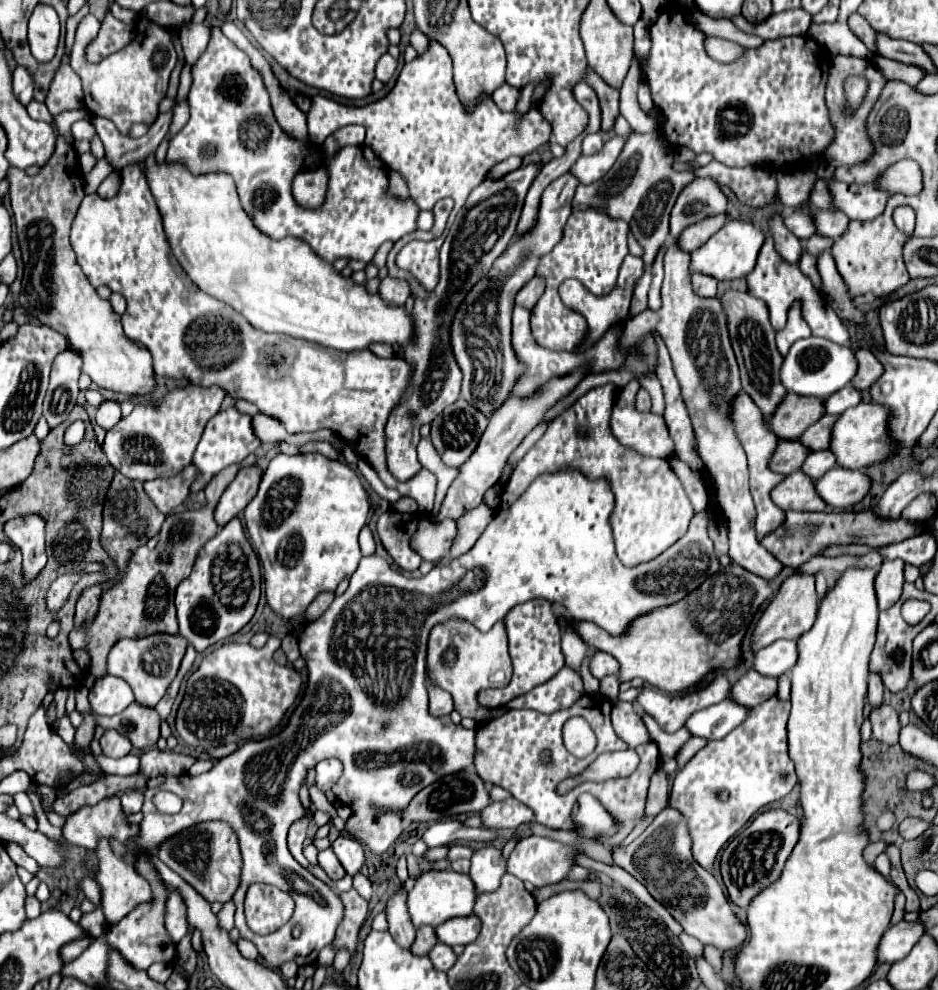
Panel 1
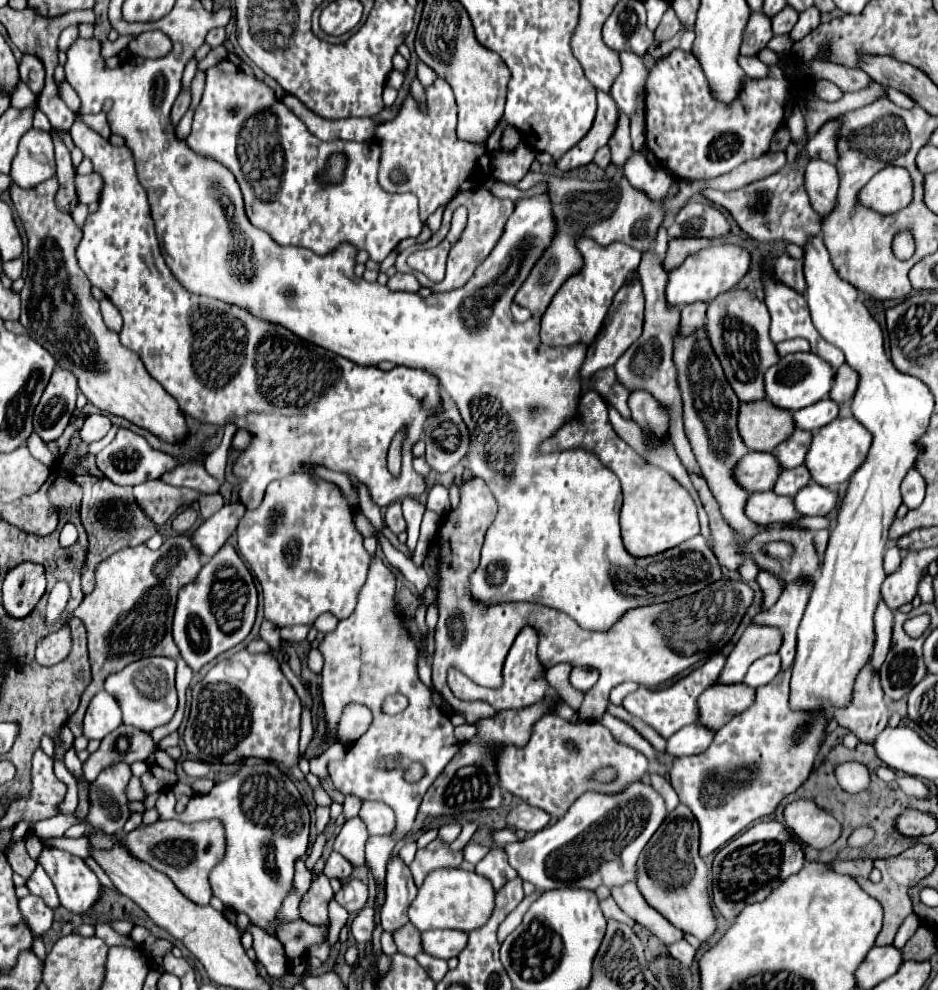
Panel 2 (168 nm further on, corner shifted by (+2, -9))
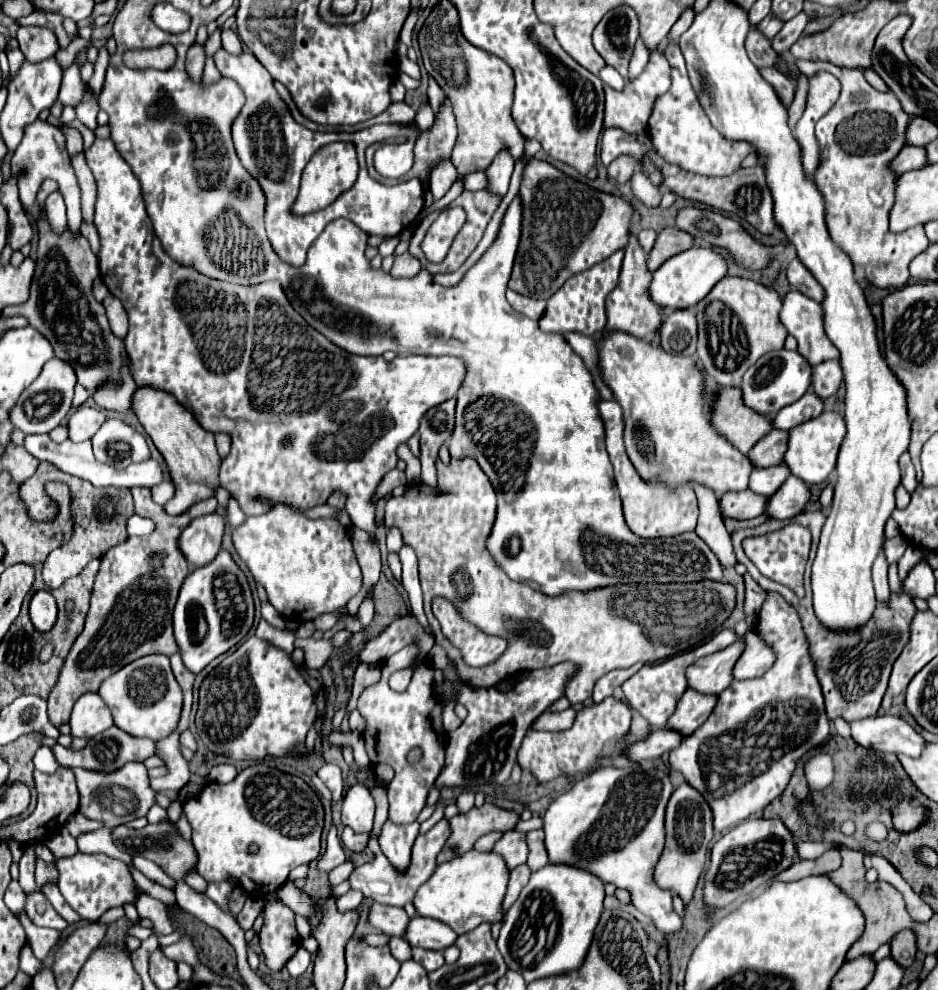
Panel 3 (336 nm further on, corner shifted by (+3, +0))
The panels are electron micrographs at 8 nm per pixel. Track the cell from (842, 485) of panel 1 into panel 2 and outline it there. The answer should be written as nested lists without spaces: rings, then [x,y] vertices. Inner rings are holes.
[[[810,482],[794,496],[794,508],[800,516],[826,516],[836,504],[836,492]]]

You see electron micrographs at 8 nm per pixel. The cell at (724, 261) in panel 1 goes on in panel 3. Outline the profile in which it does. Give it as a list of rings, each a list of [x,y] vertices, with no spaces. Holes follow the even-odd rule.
[[[691,247],[683,253],[667,259],[653,273],[653,281],[649,285],[651,299],[661,307],[677,307],[677,309],[693,307],[701,299],[705,299],[707,293],[727,275],[727,269],[729,269],[727,259],[723,255],[719,255],[717,251],[713,251],[711,247]]]

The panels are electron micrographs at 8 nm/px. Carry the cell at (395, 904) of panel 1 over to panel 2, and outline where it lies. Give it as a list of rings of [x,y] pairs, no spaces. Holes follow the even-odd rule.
[[[392,854],[386,866],[386,902],[382,908],[382,928],[386,932],[398,930],[408,922],[408,906],[416,894],[418,888],[412,880],[410,868],[398,854]]]

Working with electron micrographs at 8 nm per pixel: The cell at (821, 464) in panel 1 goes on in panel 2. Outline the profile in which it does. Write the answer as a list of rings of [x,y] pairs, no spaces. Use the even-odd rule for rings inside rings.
[[[796,466],[792,470],[782,470],[772,492],[776,492],[778,496],[796,496],[796,492],[800,488],[804,488],[810,480],[812,480],[812,476],[808,474],[808,470],[804,470],[804,466]]]

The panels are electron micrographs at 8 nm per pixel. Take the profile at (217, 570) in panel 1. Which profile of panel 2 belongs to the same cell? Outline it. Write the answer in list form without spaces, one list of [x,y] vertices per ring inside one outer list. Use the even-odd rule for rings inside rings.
[[[224,544],[220,552],[202,566],[196,580],[184,586],[178,594],[172,634],[180,656],[186,660],[192,672],[198,672],[218,654],[234,648],[250,634],[256,618],[256,606],[258,594],[252,574],[244,566],[232,544]]]

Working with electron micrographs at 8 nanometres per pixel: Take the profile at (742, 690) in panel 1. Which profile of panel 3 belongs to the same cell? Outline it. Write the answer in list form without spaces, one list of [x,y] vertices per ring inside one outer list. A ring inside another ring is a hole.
[[[687,689],[675,713],[671,715],[671,721],[667,723],[667,727],[683,735],[691,735],[695,729],[699,729],[699,725],[703,725],[703,721],[707,721],[707,717],[711,715],[711,709],[715,709],[717,699],[719,699],[717,695],[695,693],[693,689]]]

